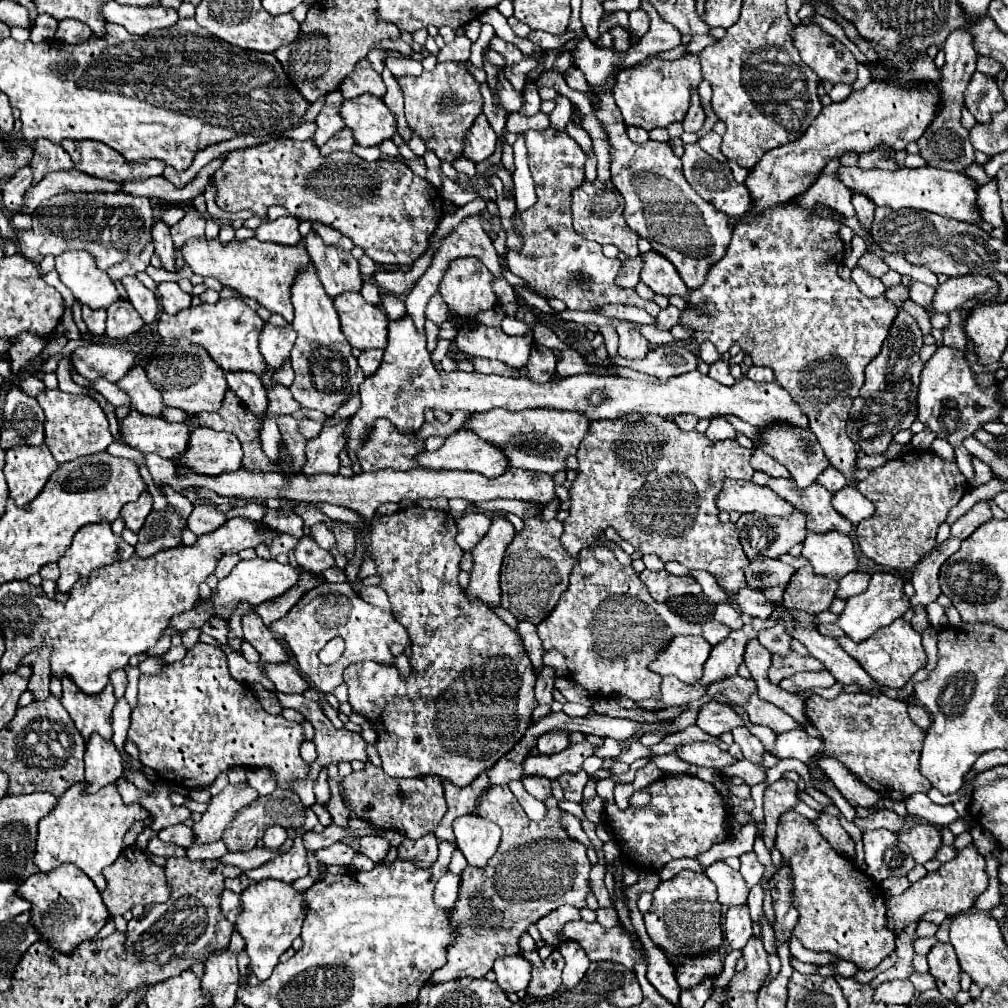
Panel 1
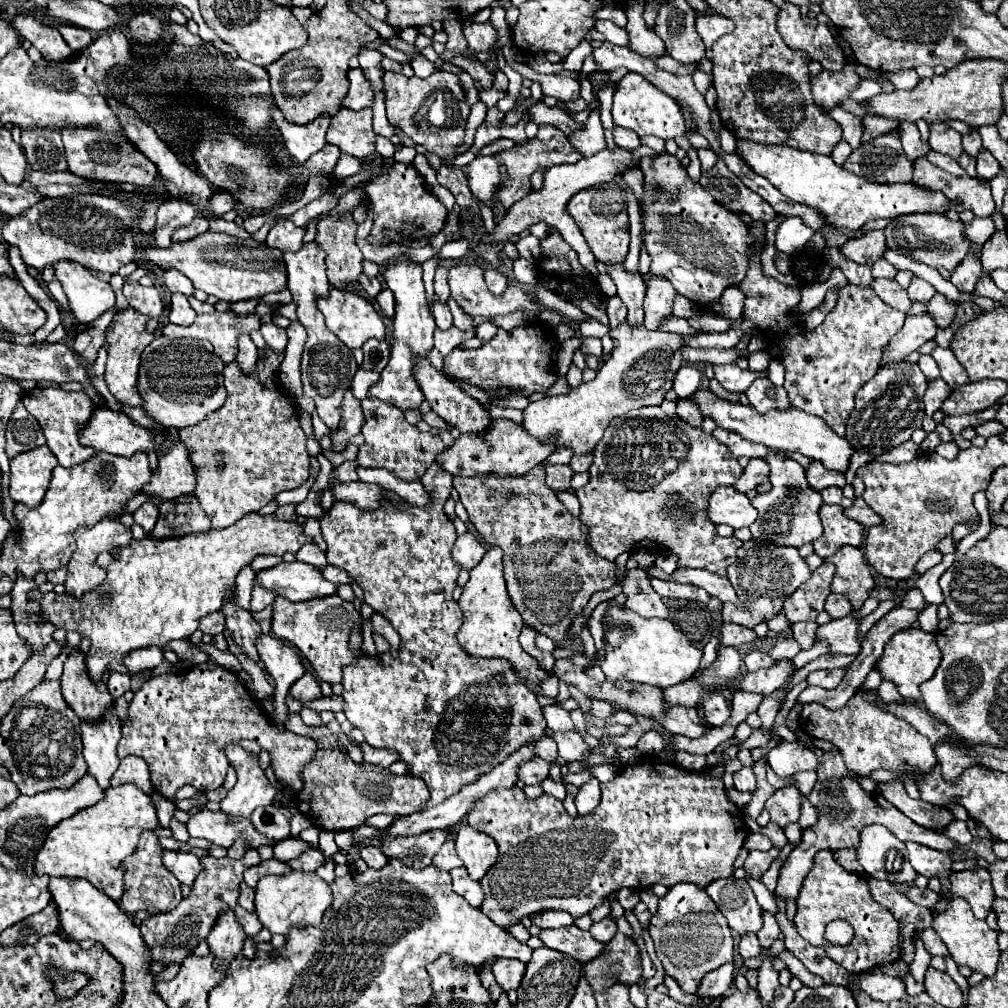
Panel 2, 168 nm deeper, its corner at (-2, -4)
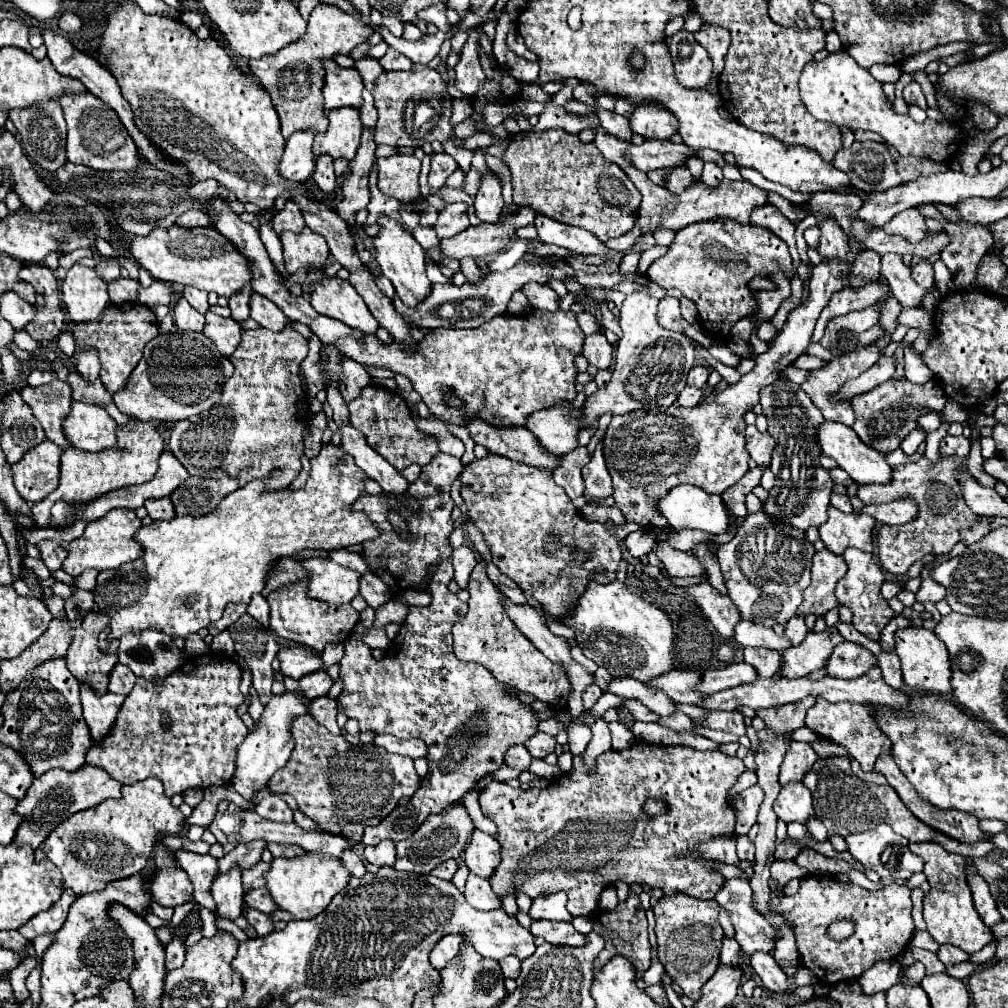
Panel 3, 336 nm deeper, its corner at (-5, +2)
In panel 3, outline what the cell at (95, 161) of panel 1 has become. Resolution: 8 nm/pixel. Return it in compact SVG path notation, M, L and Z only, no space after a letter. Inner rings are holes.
M65 93L59 97L67 121L67 161L97 171L127 171L139 167L139 151L117 113L93 93Z

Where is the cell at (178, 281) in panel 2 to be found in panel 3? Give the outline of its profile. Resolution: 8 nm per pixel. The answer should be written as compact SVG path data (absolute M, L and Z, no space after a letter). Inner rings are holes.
M185 287L183 289L183 297L199 311L199 313L207 313L209 311L209 303L207 303L207 293L199 291L199 289L191 289L191 287Z

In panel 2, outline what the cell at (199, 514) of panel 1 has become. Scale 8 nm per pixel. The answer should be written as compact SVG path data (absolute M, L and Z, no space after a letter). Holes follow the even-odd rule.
M268 351L266 361L258 361L256 375L250 377L240 375L236 363L226 365L226 403L198 425L180 429L180 439L190 447L190 459L198 471L196 497L212 529L230 527L244 515L270 503L276 493L300 487L310 475L310 455L306 435L298 425L296 401L288 393L282 393L284 389L276 377L282 359L284 355ZM214 451L224 453L224 469L220 473L212 459Z

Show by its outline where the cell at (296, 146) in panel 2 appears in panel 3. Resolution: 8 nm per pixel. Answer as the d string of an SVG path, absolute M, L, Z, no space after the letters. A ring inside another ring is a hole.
M299 131L293 133L285 145L285 153L279 163L279 175L293 183L305 183L313 171L313 133Z

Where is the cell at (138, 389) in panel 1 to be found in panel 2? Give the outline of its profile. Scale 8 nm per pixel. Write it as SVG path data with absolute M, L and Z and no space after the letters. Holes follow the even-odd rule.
M126 307L124 311L120 311L114 317L114 321L112 321L110 329L108 329L108 335L106 335L106 341L108 341L110 347L108 347L108 363L106 363L104 379L106 379L106 385L108 385L110 393L120 403L130 405L130 407L142 407L144 405L144 399L140 399L142 395L138 393L138 363L140 363L140 353L154 339L146 331L146 321L148 321L148 317L140 315L132 307Z

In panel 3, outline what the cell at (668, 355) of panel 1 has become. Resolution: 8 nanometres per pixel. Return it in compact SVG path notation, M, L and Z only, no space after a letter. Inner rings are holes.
M693 367L689 377L687 377L687 383L689 385L695 385L695 387L705 387L707 379L709 379L709 369L707 367Z

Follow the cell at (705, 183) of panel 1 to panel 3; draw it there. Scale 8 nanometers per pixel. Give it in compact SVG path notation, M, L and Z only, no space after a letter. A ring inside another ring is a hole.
M765 205L763 209L755 209L755 211L753 211L753 217L757 219L757 227L769 229L771 233L775 233L777 237L781 237L781 239L787 243L789 253L791 253L791 257L793 257L793 261L795 261L795 267L799 267L801 257L799 257L797 247L795 247L795 225L789 223L789 221L781 215L781 211L779 211L777 207L773 207L773 205Z

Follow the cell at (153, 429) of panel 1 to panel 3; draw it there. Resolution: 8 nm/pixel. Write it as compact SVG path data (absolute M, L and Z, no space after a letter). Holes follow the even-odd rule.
M73 403L61 427L71 447L81 451L103 451L117 445L117 423L99 405Z

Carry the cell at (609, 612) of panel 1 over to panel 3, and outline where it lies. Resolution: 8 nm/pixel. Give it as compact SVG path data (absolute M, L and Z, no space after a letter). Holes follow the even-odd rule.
M739 621L739 625L735 627L735 641L743 647L767 647L775 651L785 651L793 647L785 635L777 635L773 629L765 625L755 625L751 621Z

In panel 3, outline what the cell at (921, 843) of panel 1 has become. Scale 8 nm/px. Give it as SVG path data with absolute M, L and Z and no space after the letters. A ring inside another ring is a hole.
M911 843L909 849L923 859L923 873L931 885L923 899L923 919L927 931L937 943L951 943L967 953L975 953L993 941L991 929L981 921L973 907L971 889L967 885L965 857L945 851L939 843Z

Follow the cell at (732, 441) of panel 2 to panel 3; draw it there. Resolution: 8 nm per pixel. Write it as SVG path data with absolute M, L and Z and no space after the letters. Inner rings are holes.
M747 425L747 451L755 459L755 463L763 469L771 465L771 453L775 447L775 439L769 433L759 433L755 425Z

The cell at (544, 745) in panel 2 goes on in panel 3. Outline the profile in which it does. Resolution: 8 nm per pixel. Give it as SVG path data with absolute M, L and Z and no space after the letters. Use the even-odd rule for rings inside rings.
M537 733L529 741L525 741L523 745L531 753L531 757L545 759L555 749L555 737L553 735L545 735L545 733Z

